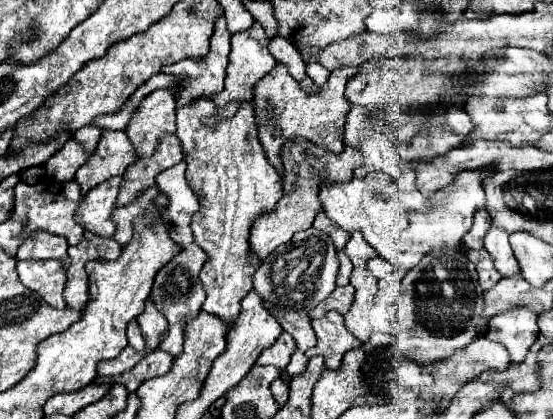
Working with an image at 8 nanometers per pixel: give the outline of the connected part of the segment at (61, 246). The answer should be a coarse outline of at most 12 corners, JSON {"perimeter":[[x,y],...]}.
{"perimeter":[[37,230],[17,252],[17,260],[55,258],[69,266],[67,240]]}

